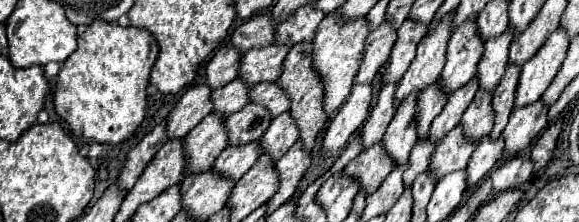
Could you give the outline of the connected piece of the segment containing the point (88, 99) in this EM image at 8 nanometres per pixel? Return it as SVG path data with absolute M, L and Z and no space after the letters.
M103 21L91 23L77 41L77 51L61 65L55 81L55 113L85 143L121 143L133 135L145 117L149 73L159 45L145 29Z

